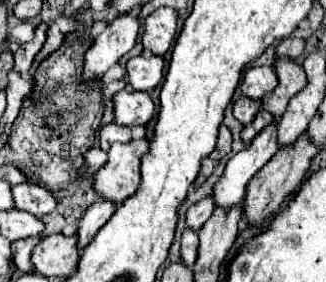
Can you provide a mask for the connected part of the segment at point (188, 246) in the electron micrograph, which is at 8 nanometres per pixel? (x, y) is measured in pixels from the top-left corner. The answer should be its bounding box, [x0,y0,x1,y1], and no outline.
[180,230,198,266]

